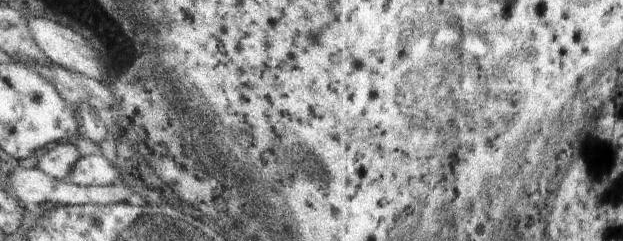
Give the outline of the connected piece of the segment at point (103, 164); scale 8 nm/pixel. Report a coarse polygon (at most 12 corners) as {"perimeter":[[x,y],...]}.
{"perimeter":[[101,153],[82,156],[68,182],[109,186],[123,180]]}

